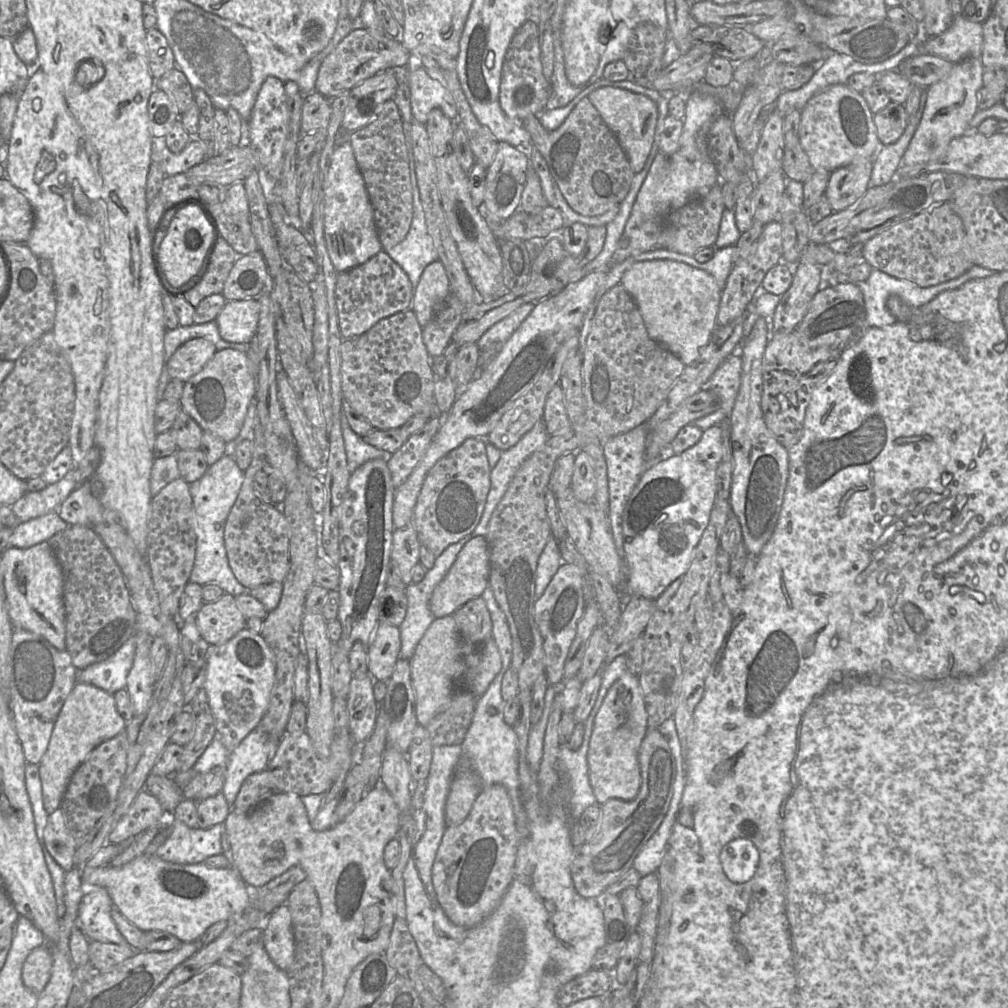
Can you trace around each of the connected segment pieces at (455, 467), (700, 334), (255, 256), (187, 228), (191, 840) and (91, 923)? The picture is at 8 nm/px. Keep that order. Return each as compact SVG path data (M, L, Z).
M468 438L440 459L428 472L413 513L418 539L438 557L450 545L474 531L490 490L490 472L485 438Z
M673 260L634 263L620 284L634 300L651 340L676 355L684 365L693 363L716 329L721 288L702 269Z
M256 251L245 255L239 255L225 280L221 295L228 301L239 301L257 298L262 292L271 292L273 279L268 272L266 262L261 252Z
M188 206L175 216L159 250L160 263L170 285L181 286L197 274L205 255L210 251L214 237L215 226L199 207Z
M166 815L168 836L154 855L176 864L203 863L208 857L222 854L221 838L224 822L208 829L190 828L182 821Z
M88 887L79 905L76 926L89 940L129 945L111 916L112 899L104 887Z

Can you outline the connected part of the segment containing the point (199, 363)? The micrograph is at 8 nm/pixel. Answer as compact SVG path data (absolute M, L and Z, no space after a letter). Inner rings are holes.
M195 338L185 342L166 364L170 379L185 383L203 369L216 351L206 339Z

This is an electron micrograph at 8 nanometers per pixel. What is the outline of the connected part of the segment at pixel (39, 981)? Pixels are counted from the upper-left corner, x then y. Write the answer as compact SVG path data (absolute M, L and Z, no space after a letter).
M49 944L35 948L27 956L23 969L22 981L25 987L39 994L51 977L53 957Z

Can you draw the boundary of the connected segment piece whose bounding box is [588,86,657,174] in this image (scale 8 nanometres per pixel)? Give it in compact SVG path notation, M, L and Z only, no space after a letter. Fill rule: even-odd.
M601 87L592 91L588 99L616 137L625 152L634 174L640 172L649 155L657 121L657 105L650 98L615 87Z

